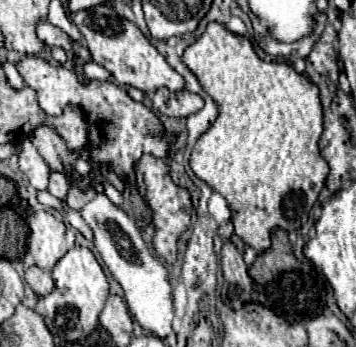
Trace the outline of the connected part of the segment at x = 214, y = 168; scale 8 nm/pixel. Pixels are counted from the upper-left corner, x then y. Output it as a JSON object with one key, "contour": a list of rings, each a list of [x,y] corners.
{"contour":[[[210,22],[204,34],[186,48],[182,62],[196,74],[204,92],[220,106],[216,122],[198,138],[192,150],[190,168],[200,180],[226,198],[232,210],[236,236],[256,252],[264,252],[270,246],[272,228],[278,226],[290,232],[298,230],[308,220],[308,212],[324,188],[330,170],[318,150],[322,134],[318,86],[306,74],[298,74],[290,64],[262,60],[246,36],[234,34],[218,22]]]}

